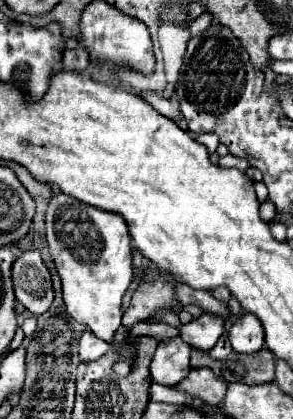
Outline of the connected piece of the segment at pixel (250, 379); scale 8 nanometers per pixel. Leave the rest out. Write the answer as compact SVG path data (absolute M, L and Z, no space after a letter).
M269 350L255 354L231 352L221 366L221 376L227 382L243 384L265 384L275 378L275 356Z

